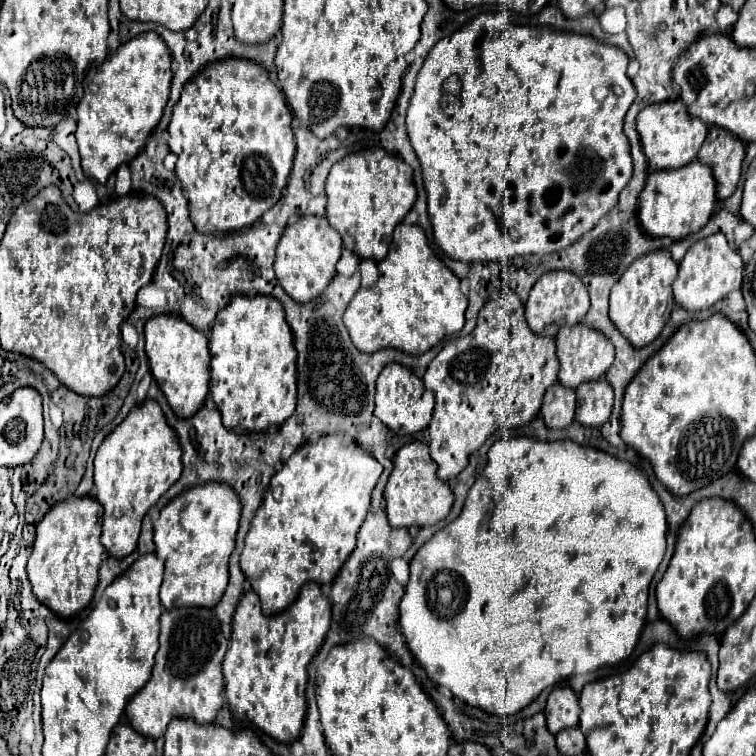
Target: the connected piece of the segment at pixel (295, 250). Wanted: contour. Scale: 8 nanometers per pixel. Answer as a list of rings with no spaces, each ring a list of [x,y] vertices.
[[[302,216],[298,222],[288,226],[278,242],[276,258],[274,258],[274,272],[278,284],[286,290],[286,294],[304,304],[318,298],[330,280],[336,274],[336,264],[340,260],[342,240],[338,232],[326,222],[326,218],[318,216]]]

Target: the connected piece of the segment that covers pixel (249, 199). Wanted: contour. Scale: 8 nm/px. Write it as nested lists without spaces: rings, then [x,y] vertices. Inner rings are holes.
[[[226,58],[210,64],[184,86],[180,102],[172,110],[168,146],[178,156],[176,176],[188,192],[190,220],[200,234],[228,234],[248,228],[282,198],[296,154],[290,124],[292,114],[282,90],[256,62]]]

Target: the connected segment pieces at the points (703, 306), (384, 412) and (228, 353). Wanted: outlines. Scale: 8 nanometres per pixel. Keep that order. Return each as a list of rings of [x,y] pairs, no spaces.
[[[716,232],[708,238],[698,240],[696,244],[690,246],[686,256],[680,262],[678,276],[672,284],[674,290],[674,300],[680,308],[696,312],[696,310],[708,310],[722,298],[726,298],[728,292],[736,290],[742,286],[742,272],[744,272],[744,262],[740,254],[728,246],[728,240],[722,232]]]
[[[390,364],[382,370],[376,382],[376,410],[374,416],[380,418],[390,432],[396,436],[406,436],[428,428],[434,410],[434,396],[426,392],[422,380],[414,376],[402,364]]]
[[[234,296],[230,300],[230,306],[226,306],[226,310],[220,310],[218,318],[212,324],[208,348],[210,348],[210,394],[212,394],[212,400],[216,402],[218,410],[222,412],[222,422],[230,430],[240,428],[240,430],[246,430],[246,432],[262,432],[270,426],[284,424],[292,416],[292,412],[296,410],[296,350],[294,350],[294,344],[292,344],[292,330],[290,330],[286,318],[284,318],[284,308],[276,298],[272,298],[272,296],[254,296],[254,298]]]

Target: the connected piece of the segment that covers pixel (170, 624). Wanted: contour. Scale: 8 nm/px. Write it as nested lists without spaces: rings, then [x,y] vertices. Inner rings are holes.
[[[174,608],[160,616],[160,650],[150,682],[130,700],[126,716],[138,734],[160,738],[172,718],[192,718],[196,724],[214,722],[224,704],[222,660],[228,650],[214,612],[208,608]]]

